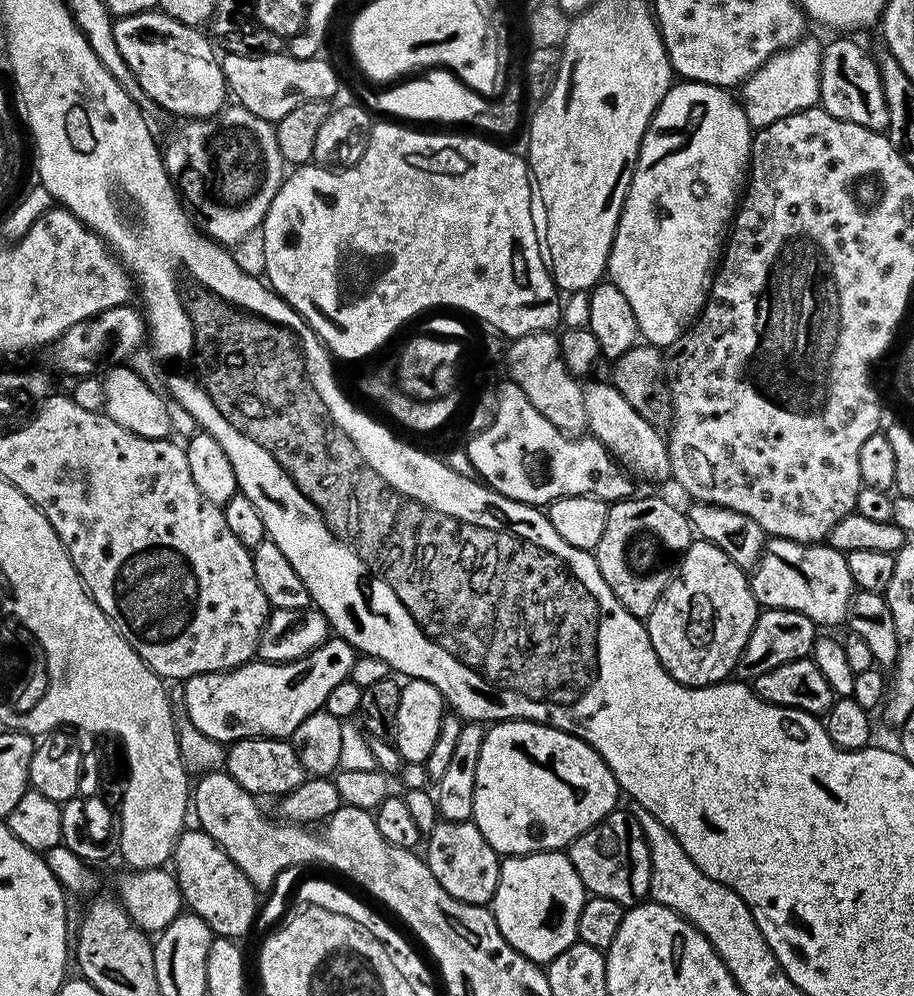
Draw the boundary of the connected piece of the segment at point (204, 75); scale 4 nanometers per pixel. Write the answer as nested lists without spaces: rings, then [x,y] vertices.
[[[161,10],[121,16],[114,23],[118,51],[134,70],[134,78],[142,82],[142,90],[150,94],[157,109],[190,120],[212,116],[225,107],[230,96],[221,57],[216,57],[211,42],[200,32],[199,27],[184,25]]]

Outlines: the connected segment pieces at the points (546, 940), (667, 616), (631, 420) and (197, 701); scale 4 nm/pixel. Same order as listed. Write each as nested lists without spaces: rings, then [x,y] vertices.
[[[563,851],[532,852],[528,856],[506,856],[501,859],[498,890],[490,911],[498,922],[498,930],[502,930],[502,938],[506,938],[515,952],[521,952],[537,966],[547,966],[551,960],[558,958],[558,954],[562,954],[562,950],[577,943],[578,914],[582,912],[585,899],[582,878],[578,878],[578,870],[574,870],[570,858]]]
[[[699,538],[693,539],[692,545],[679,560],[678,571],[646,618],[650,646],[654,646],[654,654],[658,654],[658,662],[662,662],[670,678],[685,684],[687,688],[723,684],[735,673],[736,663],[762,609],[752,593],[749,573],[736,566],[718,546]]]
[[[610,383],[596,384],[585,391],[585,400],[587,402],[587,418],[589,433],[595,436],[612,457],[625,471],[628,471],[635,477],[642,477],[646,480],[656,480],[662,482],[671,479],[672,467],[670,466],[669,450],[665,435],[654,425],[648,422],[642,413],[636,410],[630,401],[625,398],[623,393],[617,387]]]
[[[333,635],[310,654],[297,660],[275,664],[253,658],[229,672],[207,672],[183,681],[183,715],[206,738],[214,738],[222,746],[254,736],[270,736],[274,740],[292,738],[298,726],[310,715],[323,709],[330,690],[338,682],[349,679],[358,653],[342,637]]]

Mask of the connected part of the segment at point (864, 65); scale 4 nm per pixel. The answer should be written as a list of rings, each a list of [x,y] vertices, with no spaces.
[[[838,38],[821,47],[819,94],[819,105],[834,118],[876,131],[885,131],[888,127],[889,110],[885,106],[876,59],[852,40]]]

